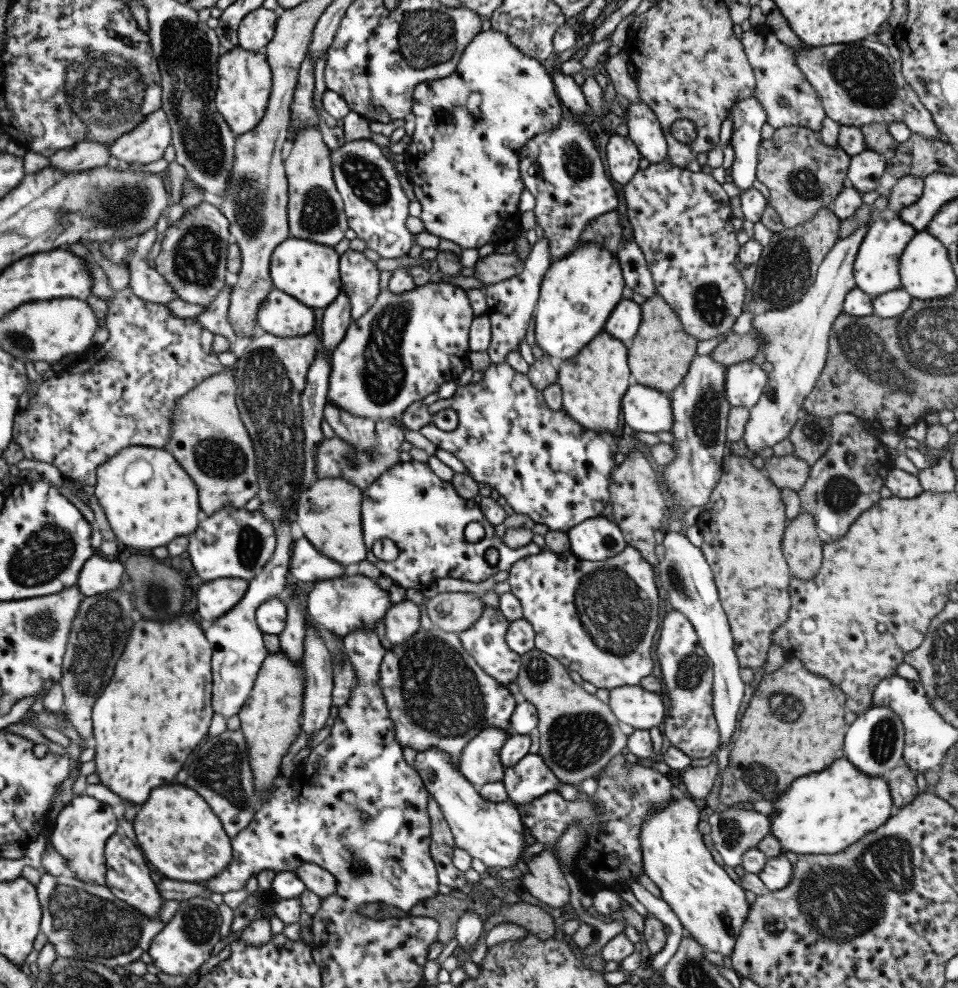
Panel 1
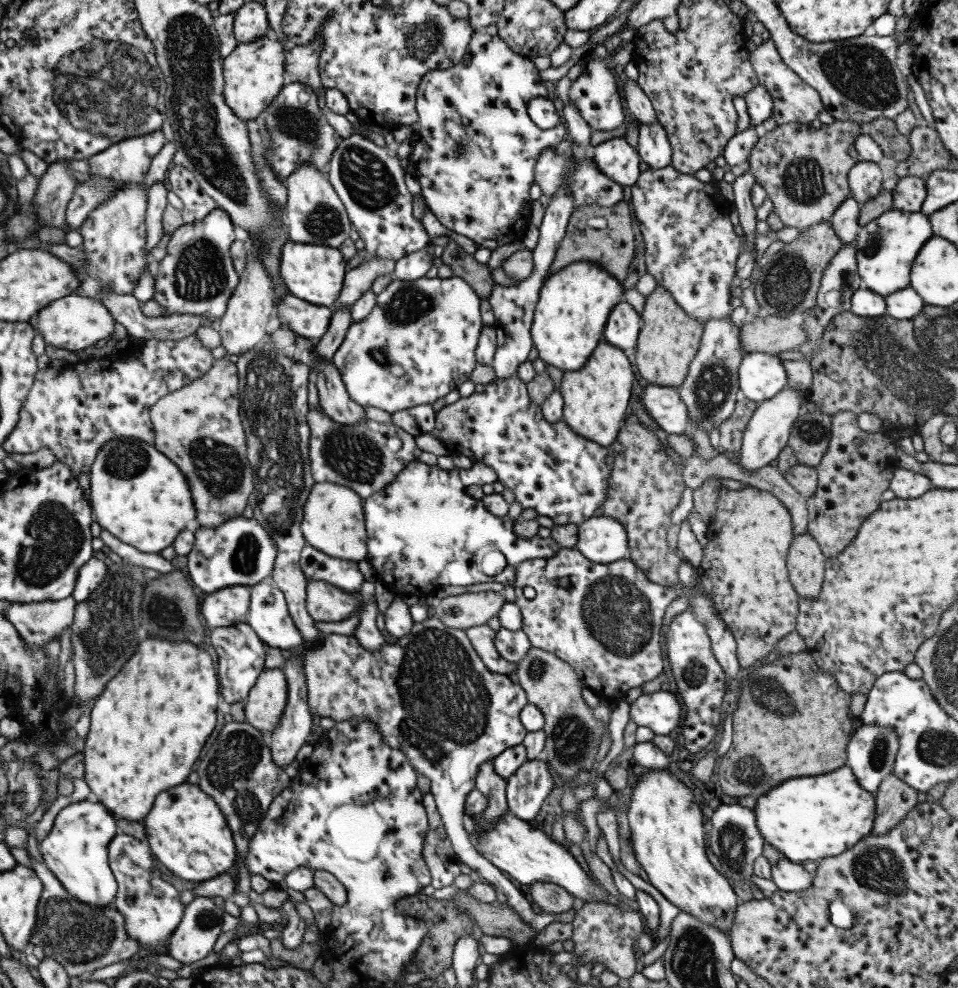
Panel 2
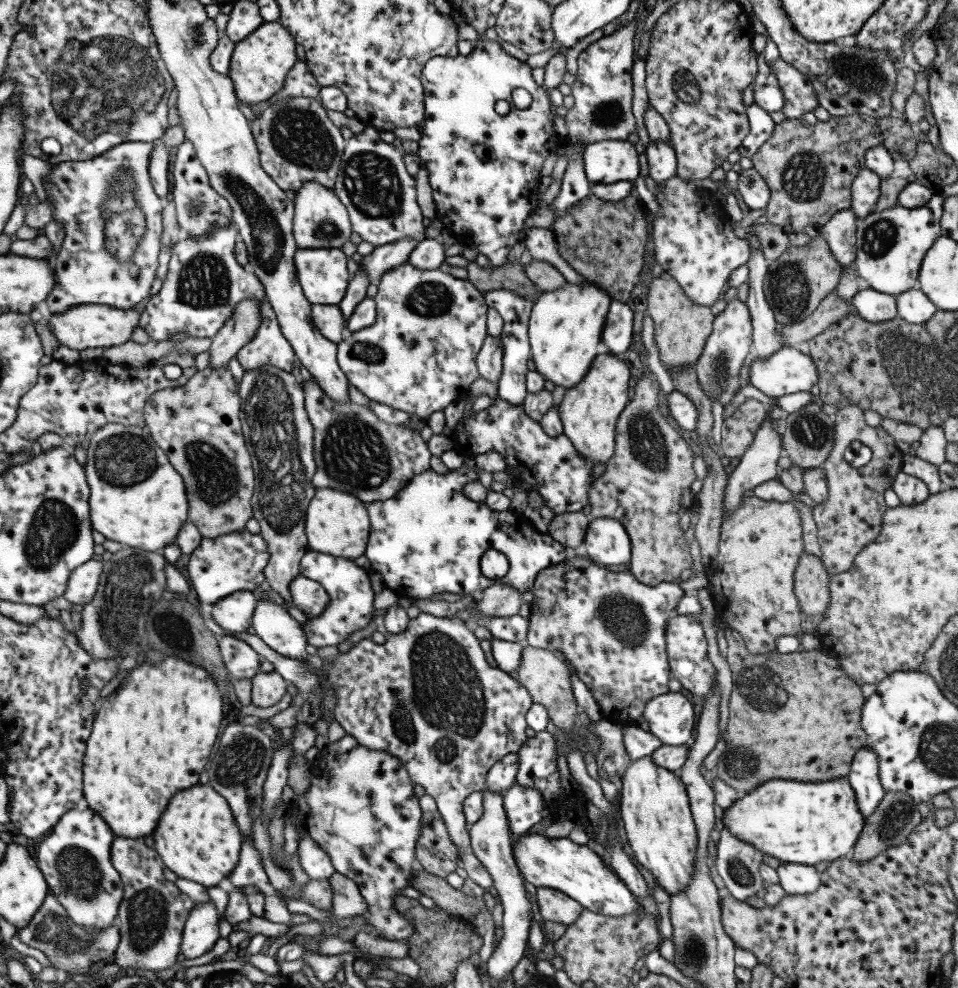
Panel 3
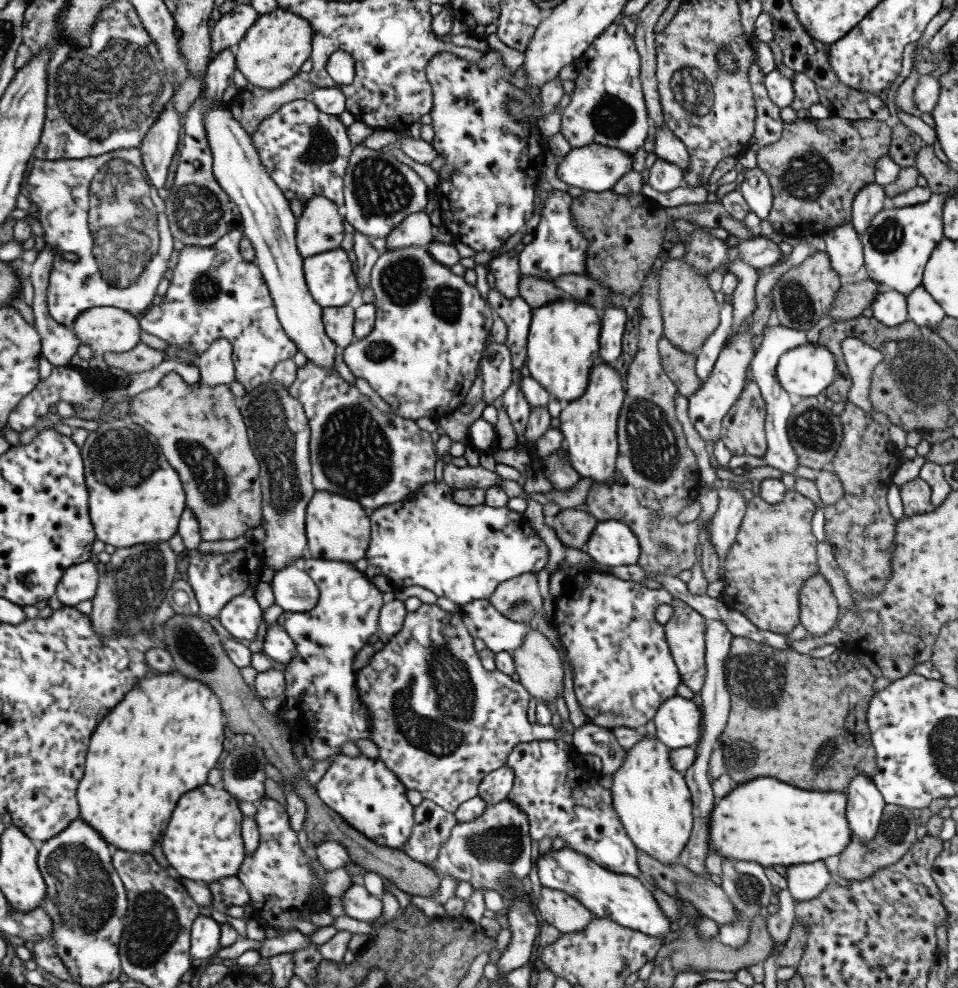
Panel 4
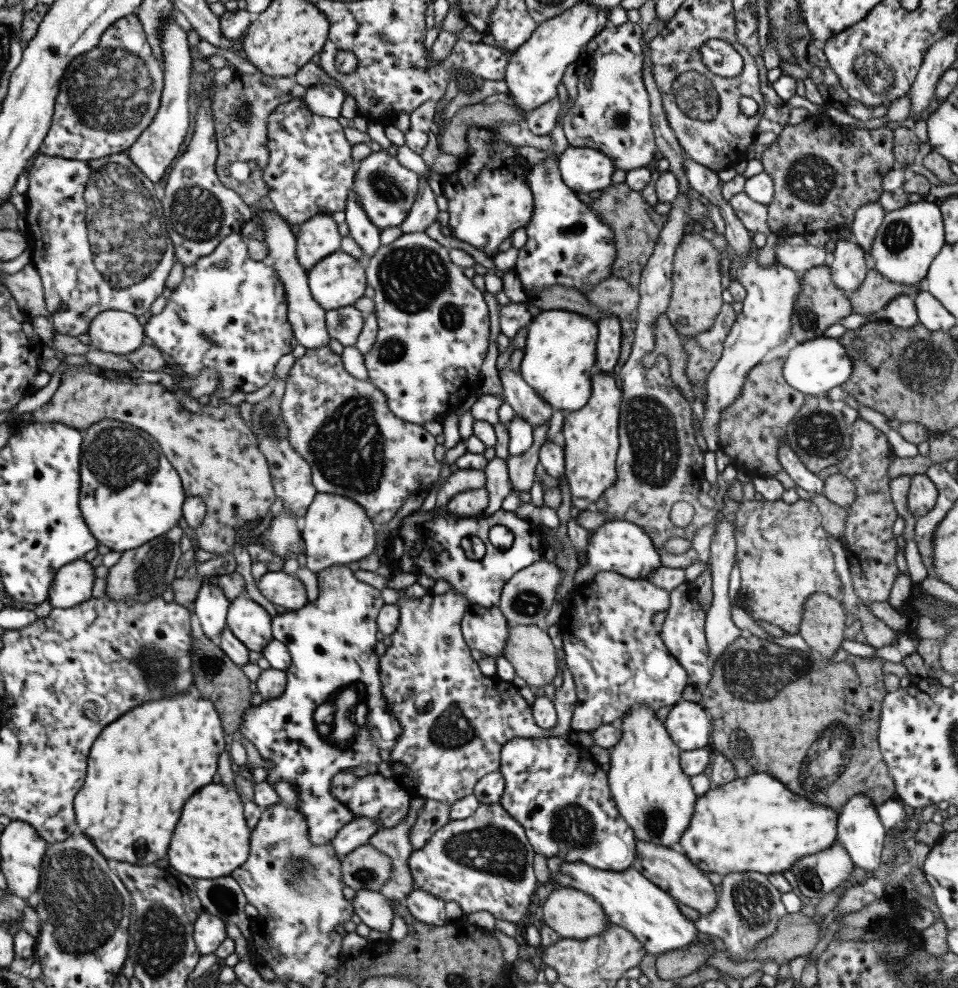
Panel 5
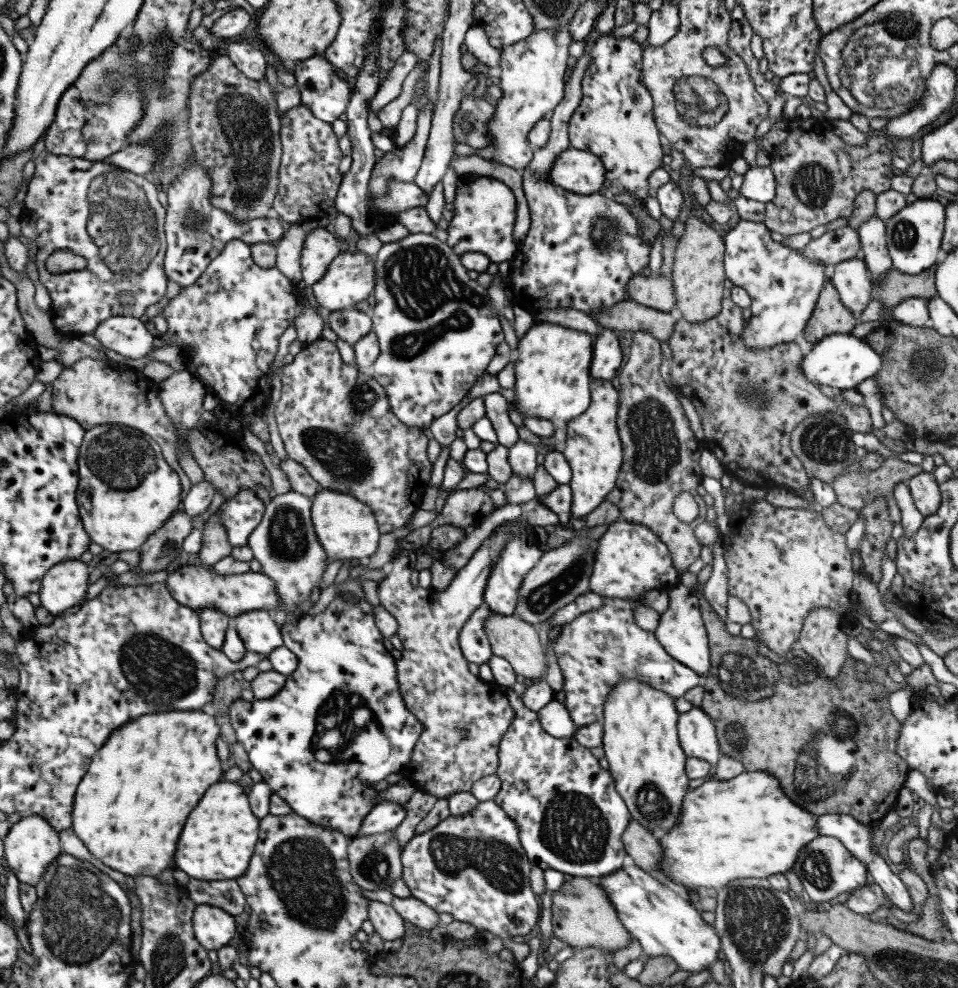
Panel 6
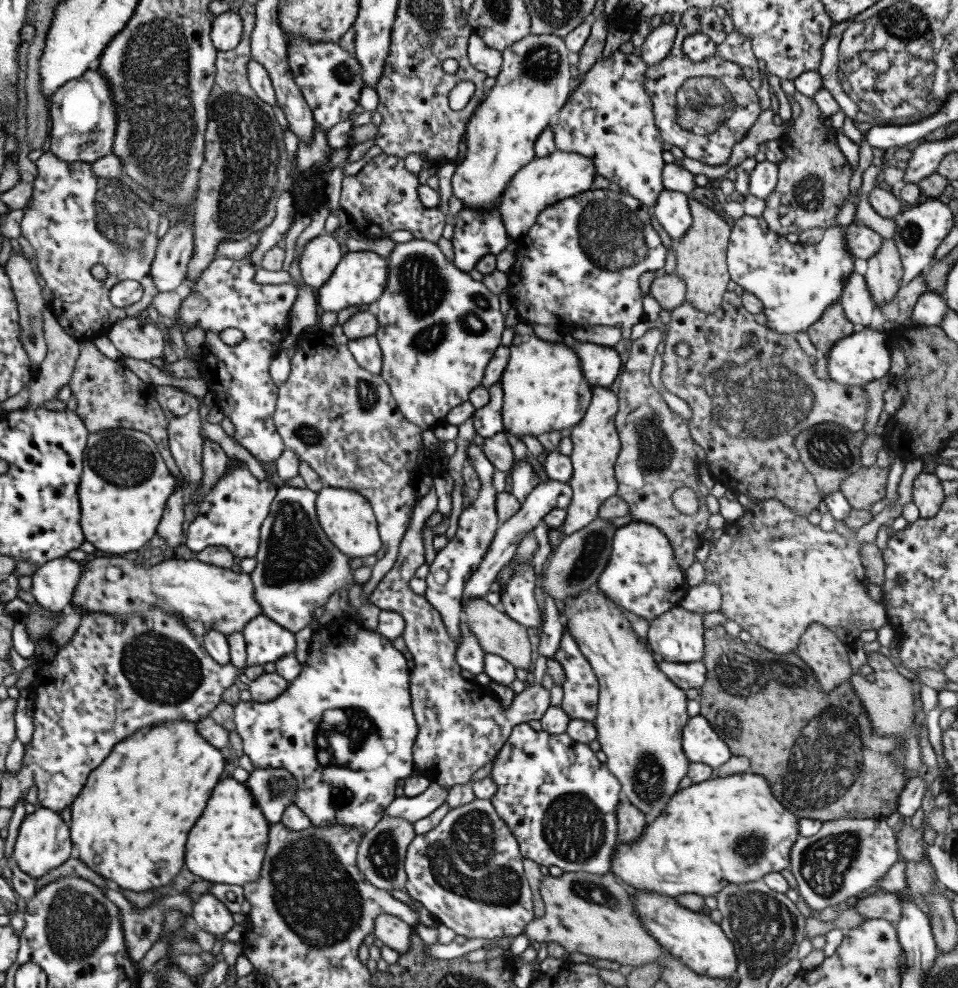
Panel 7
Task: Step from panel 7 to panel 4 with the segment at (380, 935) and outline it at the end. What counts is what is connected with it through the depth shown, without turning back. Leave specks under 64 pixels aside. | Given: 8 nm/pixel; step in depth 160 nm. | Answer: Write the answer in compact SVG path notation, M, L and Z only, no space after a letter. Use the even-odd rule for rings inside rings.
M360 882L351 884L340 896L341 906L345 916L370 923L380 920L382 902L371 895Z

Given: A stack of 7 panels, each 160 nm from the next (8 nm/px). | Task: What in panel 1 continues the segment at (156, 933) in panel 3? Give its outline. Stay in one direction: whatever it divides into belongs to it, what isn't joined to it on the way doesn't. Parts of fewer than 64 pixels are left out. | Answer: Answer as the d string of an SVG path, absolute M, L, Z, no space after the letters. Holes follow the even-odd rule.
M122 832L113 833L104 844L105 866L104 874L105 887L119 900L126 902L135 914L143 913L147 918L157 914L158 908L163 905L160 894L157 893L156 877L149 875L145 866L145 860L141 856L142 851Z

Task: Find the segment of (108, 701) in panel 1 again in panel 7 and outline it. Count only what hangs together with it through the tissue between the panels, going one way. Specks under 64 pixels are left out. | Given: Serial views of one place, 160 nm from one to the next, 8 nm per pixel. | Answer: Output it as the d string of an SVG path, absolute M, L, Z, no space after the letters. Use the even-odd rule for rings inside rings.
M186 720L163 721L152 725L147 724L143 728L136 730L136 732L131 733L128 737L125 737L125 740L117 742L117 745L113 746L113 750L101 761L101 764L96 769L89 771L85 784L69 806L70 841L79 848L78 859L85 866L88 866L89 870L107 880L109 885L116 886L120 890L151 892L152 890L157 890L157 888L170 886L171 880L175 878L175 875L183 866L183 846L185 846L187 832L193 826L193 822L197 820L197 816L201 814L203 802L209 798L211 788L220 780L219 776L223 772L223 766L225 766L225 762L219 750L216 750L201 738L195 729L195 724L192 722Z

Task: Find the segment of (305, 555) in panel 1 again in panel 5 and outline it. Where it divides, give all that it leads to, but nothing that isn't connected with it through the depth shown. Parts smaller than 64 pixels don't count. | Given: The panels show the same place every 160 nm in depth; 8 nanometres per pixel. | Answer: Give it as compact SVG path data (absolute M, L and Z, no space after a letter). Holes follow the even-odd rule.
M331 565L315 573L317 597L309 601L300 610L278 614L271 618L271 635L273 639L283 642L290 655L290 665L284 671L286 677L285 689L279 696L266 699L260 705L250 706L242 712L242 723L238 731L247 739L261 758L271 760L273 767L268 772L266 782L271 786L275 781L284 780L297 785L298 806L296 810L306 822L308 841L313 844L325 844L333 835L349 821L354 819L353 813L330 793L330 782L337 771L348 770L365 763L378 764L388 760L401 727L387 708L382 697L379 683L378 658L374 654L377 634L376 617L384 603L380 591L353 577L346 565ZM342 689L352 689L358 694L358 705L361 712L357 722L358 734L361 738L342 745L330 739L326 728L321 728L313 720L313 710L319 704L330 702L333 692ZM368 736L373 743L372 748L366 748Z

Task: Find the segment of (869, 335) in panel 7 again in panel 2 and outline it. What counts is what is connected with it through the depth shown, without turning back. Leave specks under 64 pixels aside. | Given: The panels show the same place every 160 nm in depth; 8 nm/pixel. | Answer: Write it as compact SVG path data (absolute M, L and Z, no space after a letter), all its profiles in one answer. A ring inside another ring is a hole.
M763 352L745 353L737 367L738 394L760 403L785 388L783 365L775 355Z

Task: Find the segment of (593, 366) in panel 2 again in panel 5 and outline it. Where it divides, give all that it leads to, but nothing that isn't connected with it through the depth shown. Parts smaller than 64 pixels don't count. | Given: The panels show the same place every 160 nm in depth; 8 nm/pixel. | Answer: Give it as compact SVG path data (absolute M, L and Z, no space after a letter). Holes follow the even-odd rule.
M593 371L590 377L590 395L585 406L564 413L562 432L564 444L564 475L571 495L573 512L591 509L601 493L616 479L616 452L618 449L618 420L621 389L607 373Z

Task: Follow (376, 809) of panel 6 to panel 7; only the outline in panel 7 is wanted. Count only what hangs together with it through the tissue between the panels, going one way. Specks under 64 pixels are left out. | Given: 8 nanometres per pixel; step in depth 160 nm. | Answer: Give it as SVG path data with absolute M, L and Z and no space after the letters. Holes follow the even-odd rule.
M431 781L430 785L417 796L407 798L401 795L393 798L383 809L382 817L384 815L391 818L404 818L407 822L414 823L445 803L447 793L447 789Z

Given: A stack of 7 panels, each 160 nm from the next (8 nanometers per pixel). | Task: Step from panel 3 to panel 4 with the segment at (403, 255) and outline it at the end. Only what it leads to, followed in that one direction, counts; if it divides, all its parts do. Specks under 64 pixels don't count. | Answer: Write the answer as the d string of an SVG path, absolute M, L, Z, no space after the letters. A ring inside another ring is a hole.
M423 211L403 219L386 237L385 250L404 246L422 246L432 240L429 215Z

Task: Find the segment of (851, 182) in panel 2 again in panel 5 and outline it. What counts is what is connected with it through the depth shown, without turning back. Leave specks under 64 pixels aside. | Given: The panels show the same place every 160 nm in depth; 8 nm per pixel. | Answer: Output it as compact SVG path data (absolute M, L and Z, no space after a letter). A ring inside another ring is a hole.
M867 202L861 208L857 208L853 214L853 220L848 225L851 238L863 250L868 252L872 245L877 227L881 224L884 211L877 202Z

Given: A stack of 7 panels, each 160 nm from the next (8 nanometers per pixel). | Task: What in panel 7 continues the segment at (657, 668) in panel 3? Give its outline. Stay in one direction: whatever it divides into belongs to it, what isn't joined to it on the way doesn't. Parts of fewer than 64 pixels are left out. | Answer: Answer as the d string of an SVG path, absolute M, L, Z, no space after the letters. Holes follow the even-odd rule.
M565 628L562 631L559 648L552 656L552 659L561 665L561 669L565 670L560 707L570 719L593 723L598 699L597 680L590 664L577 650L571 634ZM655 657L659 671L673 682L677 688L685 692L691 688L699 689L705 681L706 669L701 661L697 662L667 662L659 657Z

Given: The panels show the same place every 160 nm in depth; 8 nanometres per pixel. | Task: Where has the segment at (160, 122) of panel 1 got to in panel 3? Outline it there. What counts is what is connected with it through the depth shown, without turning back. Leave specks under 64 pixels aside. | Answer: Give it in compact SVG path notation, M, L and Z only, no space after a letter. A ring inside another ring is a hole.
M123 142L115 146L113 149L107 150L104 154L86 159L83 161L66 161L50 166L50 173L42 179L43 190L49 204L53 206L53 220L62 222L64 237L60 249L56 252L55 264L53 266L54 285L48 297L44 300L47 308L51 313L62 313L70 306L80 304L100 304L117 307L121 310L139 308L149 296L149 288L151 282L156 276L156 268L158 265L157 254L159 252L160 234L163 230L161 211L164 201L159 199L152 188L152 183L148 177L147 166L149 163L149 155L153 150L153 143L147 142Z

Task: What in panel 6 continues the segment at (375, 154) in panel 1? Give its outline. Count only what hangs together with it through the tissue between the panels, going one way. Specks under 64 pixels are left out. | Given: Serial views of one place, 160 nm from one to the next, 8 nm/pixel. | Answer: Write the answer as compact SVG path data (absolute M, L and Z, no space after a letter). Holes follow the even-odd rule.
M394 181L388 182L387 196L377 198L374 202L374 211L385 211L388 215L396 214L400 210L409 208L425 207L428 201L427 195L411 182Z

